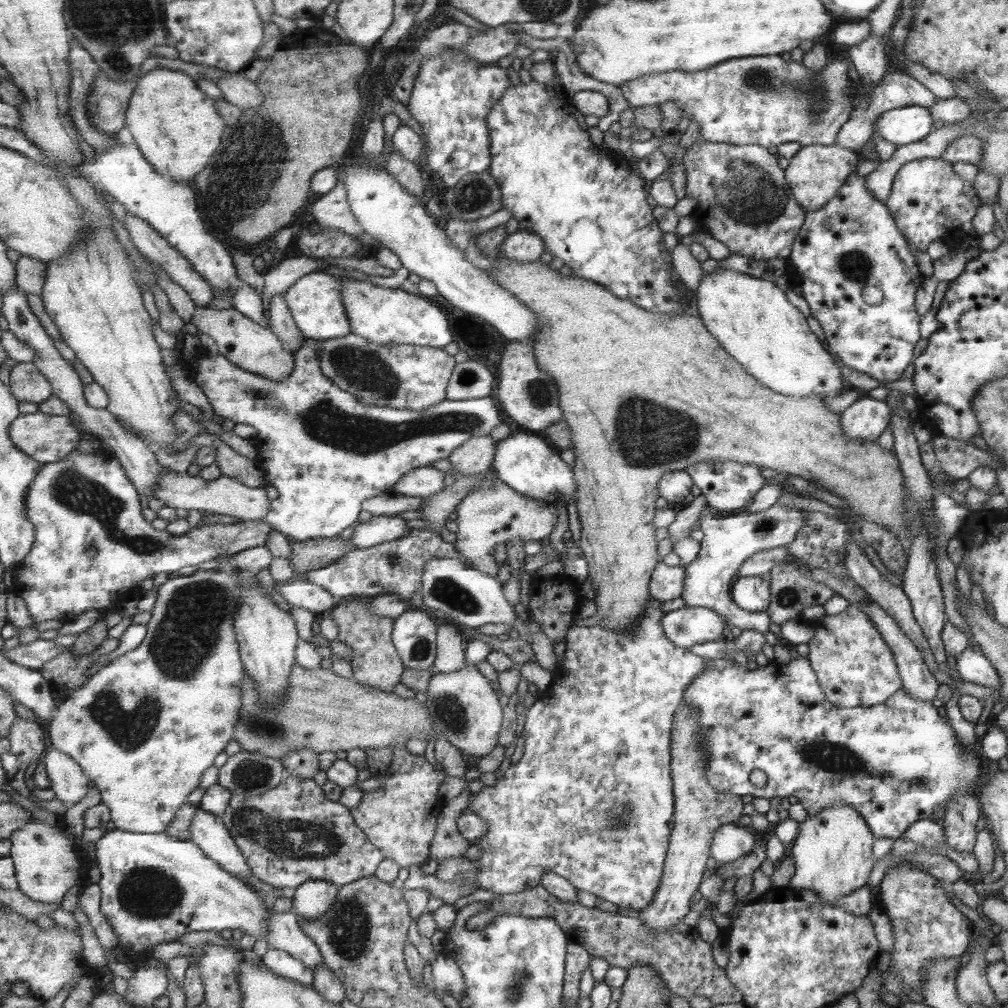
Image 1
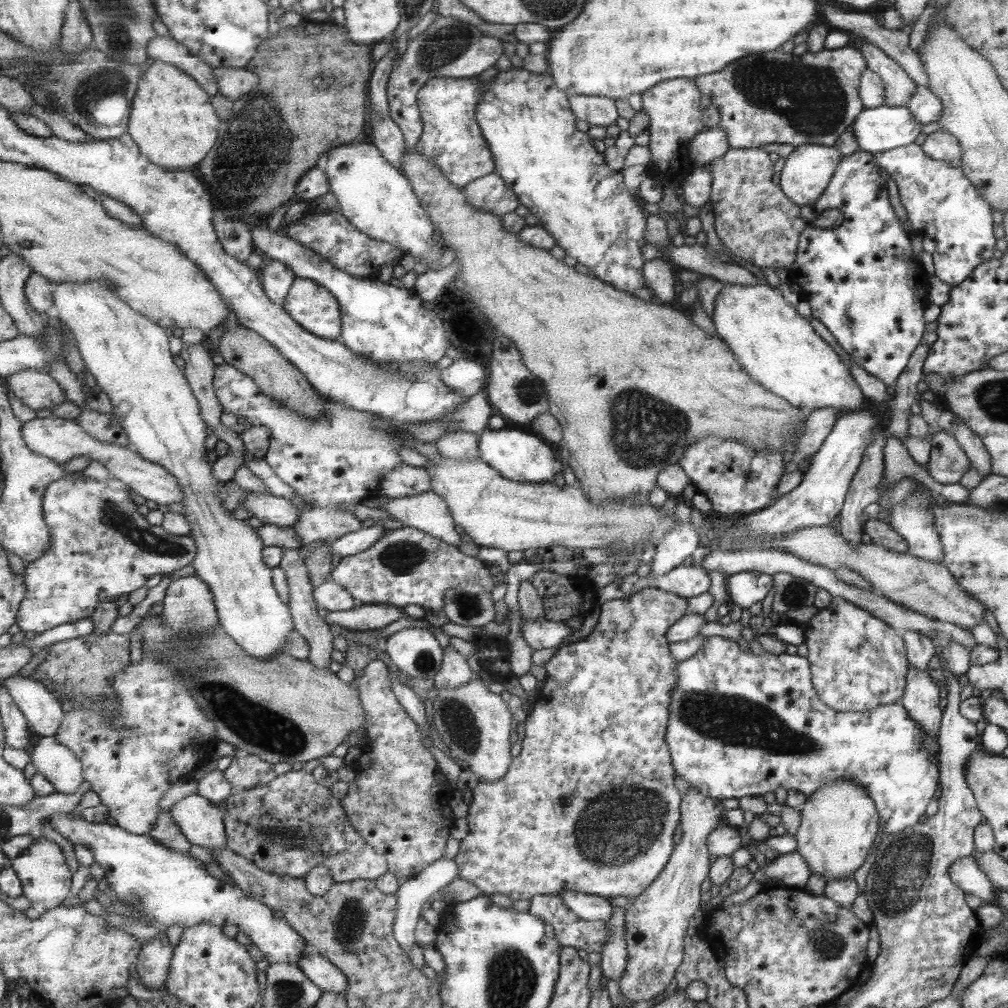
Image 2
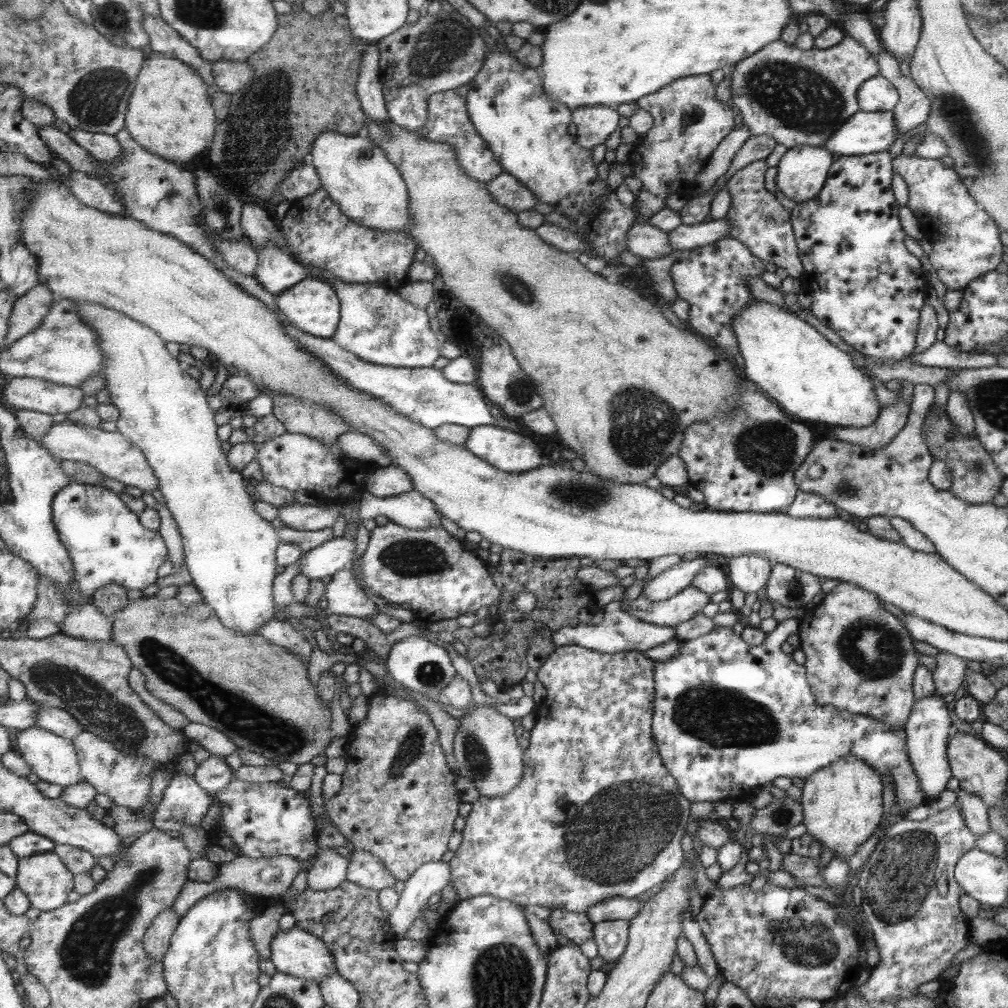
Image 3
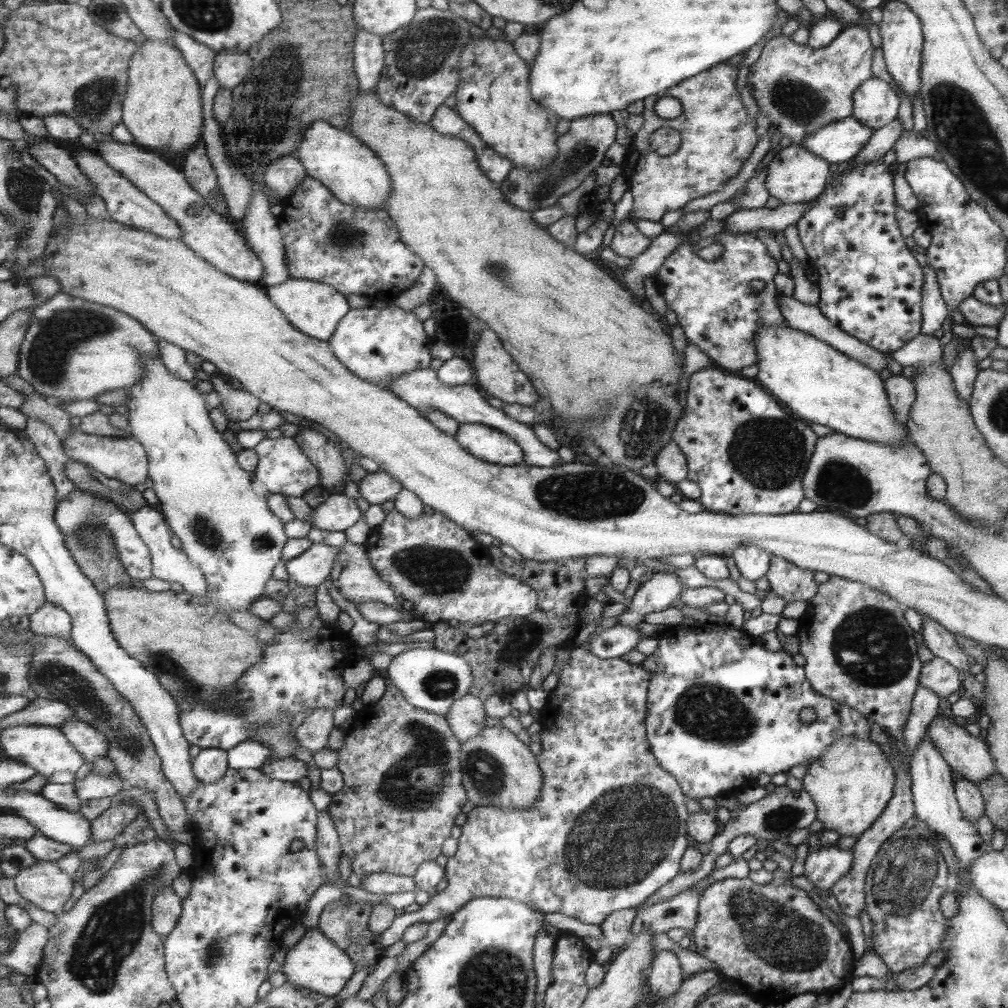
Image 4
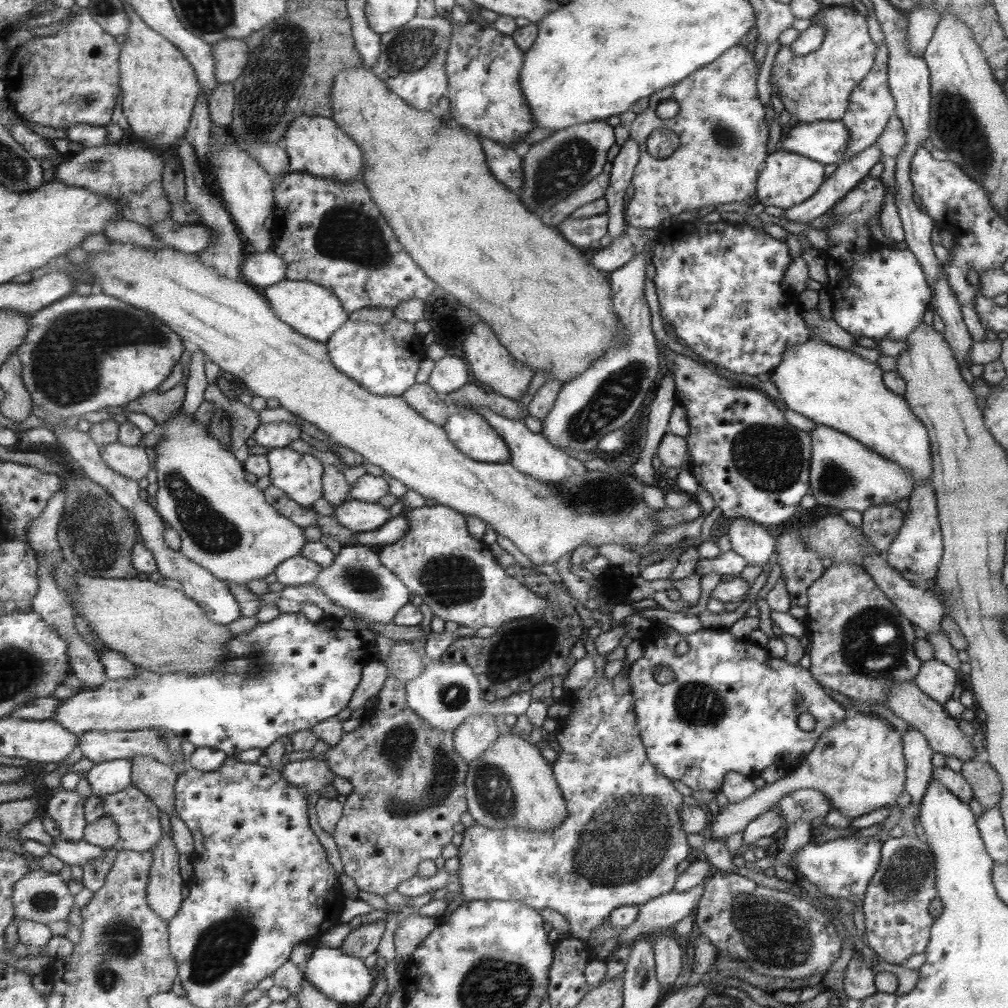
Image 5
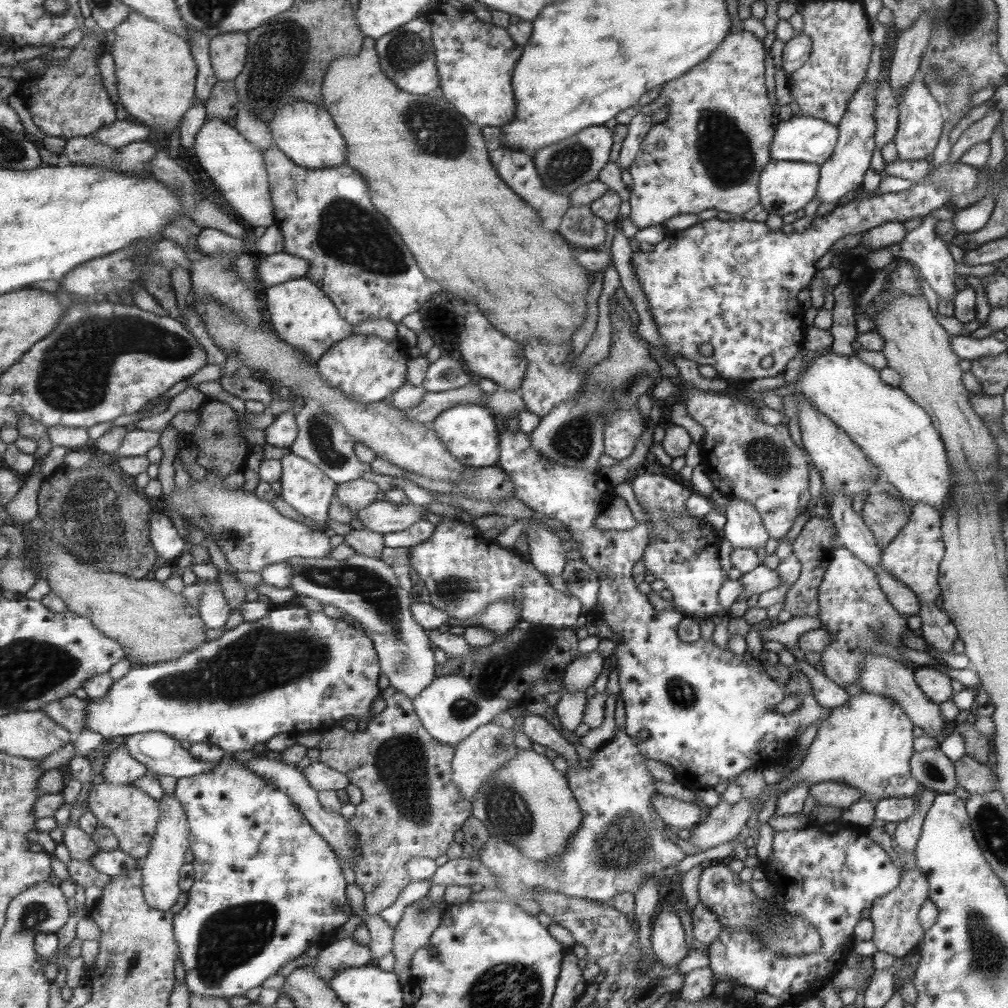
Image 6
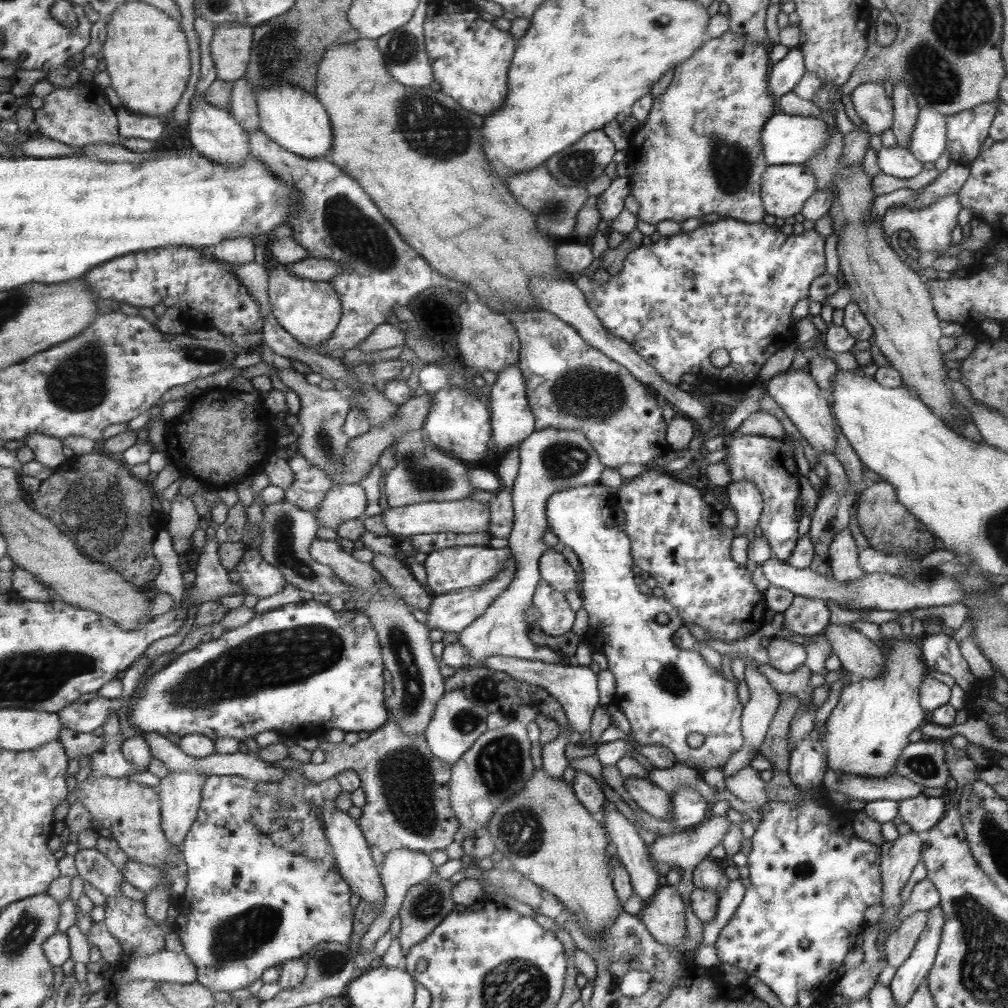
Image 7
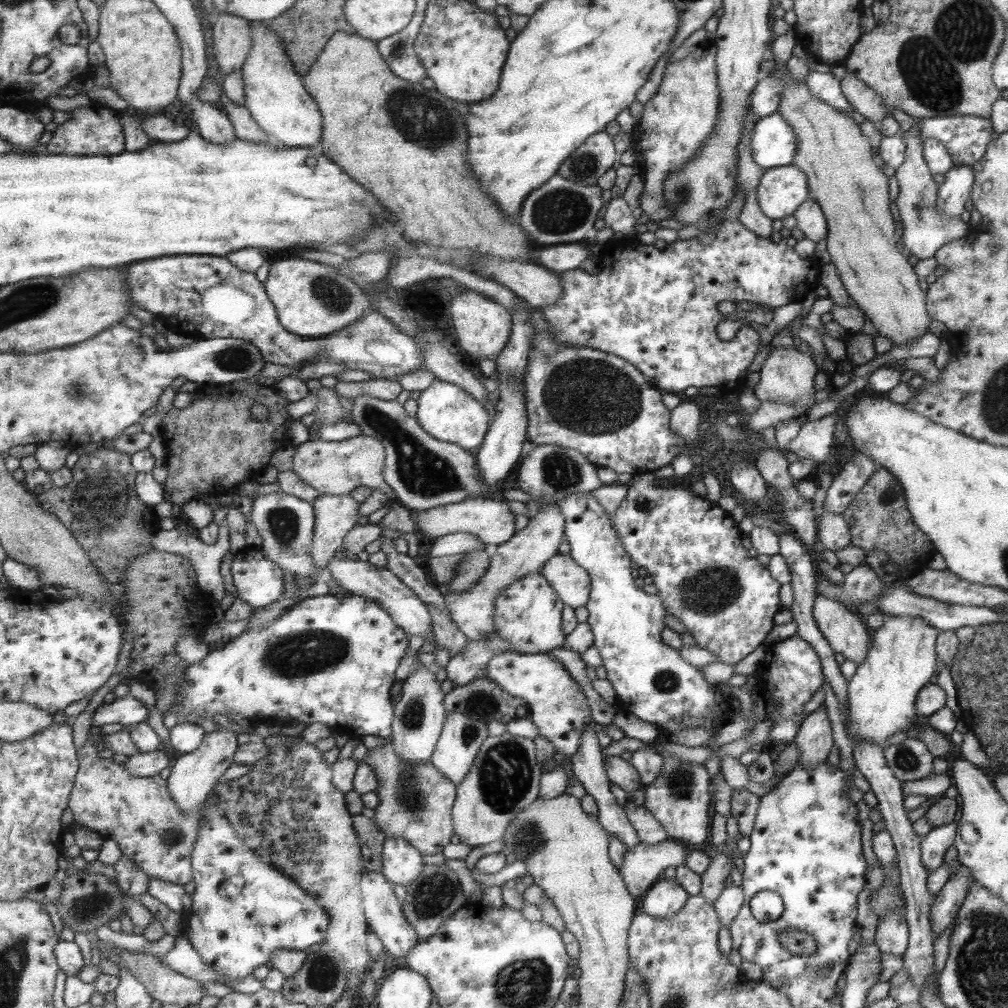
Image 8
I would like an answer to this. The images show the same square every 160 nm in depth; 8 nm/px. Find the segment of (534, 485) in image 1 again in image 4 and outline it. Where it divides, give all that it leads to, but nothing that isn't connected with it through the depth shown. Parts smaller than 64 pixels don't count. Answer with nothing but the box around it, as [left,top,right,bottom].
[455,424,524,466]

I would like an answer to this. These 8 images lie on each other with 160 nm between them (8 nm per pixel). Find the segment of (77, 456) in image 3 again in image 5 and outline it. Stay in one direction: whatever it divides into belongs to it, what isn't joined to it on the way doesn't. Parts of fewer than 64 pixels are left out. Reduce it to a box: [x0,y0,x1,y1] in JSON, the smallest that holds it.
[100,442,151,480]

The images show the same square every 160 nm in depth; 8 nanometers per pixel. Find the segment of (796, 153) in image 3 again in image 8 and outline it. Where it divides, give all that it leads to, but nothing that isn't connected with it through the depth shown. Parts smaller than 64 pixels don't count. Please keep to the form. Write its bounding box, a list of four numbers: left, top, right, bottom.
[756,165,809,219]

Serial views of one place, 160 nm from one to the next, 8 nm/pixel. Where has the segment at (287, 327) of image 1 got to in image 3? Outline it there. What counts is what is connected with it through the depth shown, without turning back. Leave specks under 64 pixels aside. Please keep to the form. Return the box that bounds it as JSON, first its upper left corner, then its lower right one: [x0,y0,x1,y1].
[255,246,308,296]

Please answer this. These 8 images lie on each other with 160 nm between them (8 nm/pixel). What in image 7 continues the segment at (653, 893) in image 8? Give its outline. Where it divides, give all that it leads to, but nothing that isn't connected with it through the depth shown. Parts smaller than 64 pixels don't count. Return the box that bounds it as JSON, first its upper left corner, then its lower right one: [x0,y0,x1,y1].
[639,886,686,949]

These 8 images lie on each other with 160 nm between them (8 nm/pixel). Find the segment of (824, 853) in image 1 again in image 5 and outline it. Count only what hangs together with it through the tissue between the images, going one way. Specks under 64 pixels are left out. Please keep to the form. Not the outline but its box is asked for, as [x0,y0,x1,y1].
[707,711,907,840]

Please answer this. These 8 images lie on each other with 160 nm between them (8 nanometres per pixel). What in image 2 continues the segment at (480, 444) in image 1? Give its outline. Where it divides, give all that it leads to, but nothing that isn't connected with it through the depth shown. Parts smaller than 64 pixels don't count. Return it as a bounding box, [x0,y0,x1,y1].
[434,431,480,460]

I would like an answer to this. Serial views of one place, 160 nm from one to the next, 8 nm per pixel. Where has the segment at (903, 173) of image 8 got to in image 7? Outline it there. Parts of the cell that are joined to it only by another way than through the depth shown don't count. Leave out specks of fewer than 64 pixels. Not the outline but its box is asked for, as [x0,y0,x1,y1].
[890,82,919,148]

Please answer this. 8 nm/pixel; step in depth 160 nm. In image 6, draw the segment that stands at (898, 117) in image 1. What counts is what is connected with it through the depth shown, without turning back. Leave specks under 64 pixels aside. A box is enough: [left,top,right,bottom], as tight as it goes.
[772,113,839,165]

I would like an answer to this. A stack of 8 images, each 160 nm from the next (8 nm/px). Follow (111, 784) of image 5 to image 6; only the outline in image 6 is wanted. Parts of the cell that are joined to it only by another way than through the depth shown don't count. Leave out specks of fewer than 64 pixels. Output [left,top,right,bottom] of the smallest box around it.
[102,745,149,785]

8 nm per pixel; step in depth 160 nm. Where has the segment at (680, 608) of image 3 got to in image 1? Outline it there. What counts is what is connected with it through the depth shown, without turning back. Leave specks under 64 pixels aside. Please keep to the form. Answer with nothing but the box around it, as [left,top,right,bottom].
[469,596,705,911]

